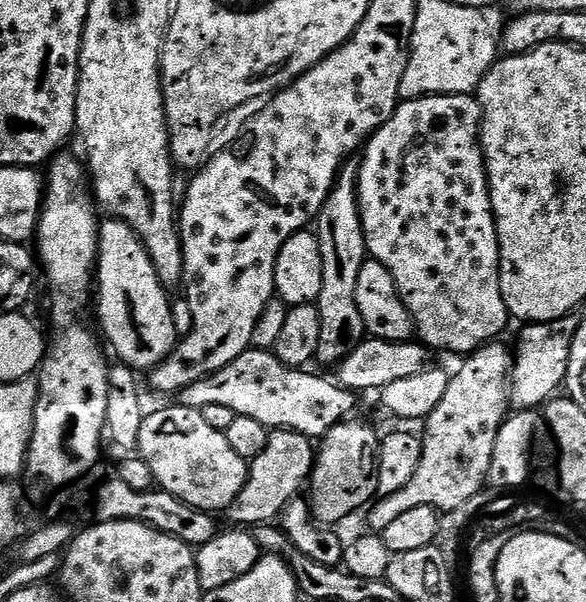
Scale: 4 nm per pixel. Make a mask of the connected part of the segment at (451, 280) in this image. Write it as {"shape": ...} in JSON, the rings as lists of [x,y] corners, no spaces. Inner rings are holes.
{"shape":[[[432,94],[429,98],[411,98],[402,101],[398,105],[397,111],[373,133],[372,138],[369,139],[367,145],[364,147],[364,154],[365,159],[360,159],[359,169],[357,171],[357,207],[361,209],[361,223],[363,224],[363,232],[365,233],[365,248],[368,257],[374,258],[379,264],[383,264],[383,268],[387,268],[387,272],[395,280],[399,296],[413,318],[416,337],[424,342],[430,351],[458,350],[461,356],[468,356],[474,350],[480,350],[482,346],[500,339],[502,337],[500,334],[504,332],[505,325],[511,322],[511,315],[507,304],[503,300],[503,292],[501,291],[501,253],[499,252],[499,240],[497,239],[497,222],[493,218],[493,205],[489,199],[489,175],[485,173],[485,158],[481,154],[481,106],[477,103],[476,97],[473,94]]]}

